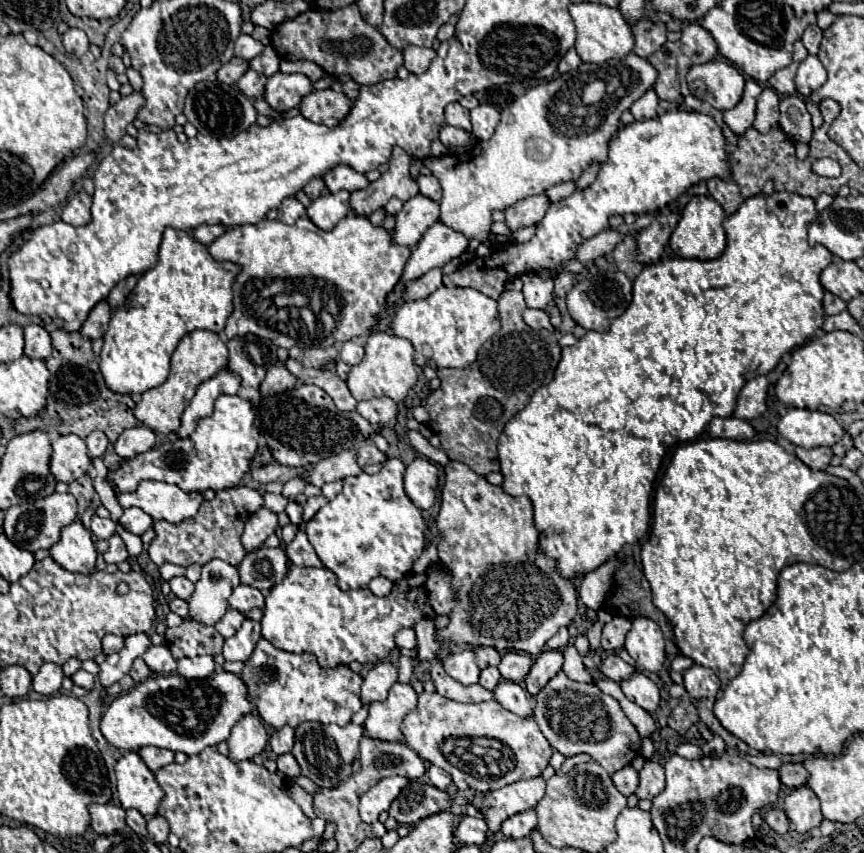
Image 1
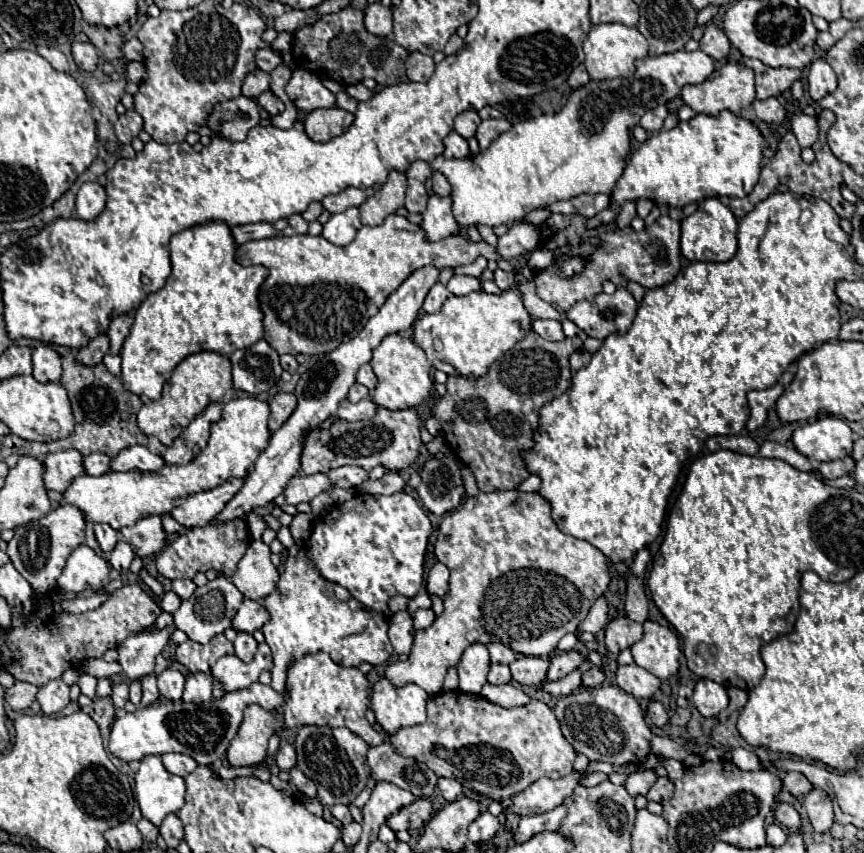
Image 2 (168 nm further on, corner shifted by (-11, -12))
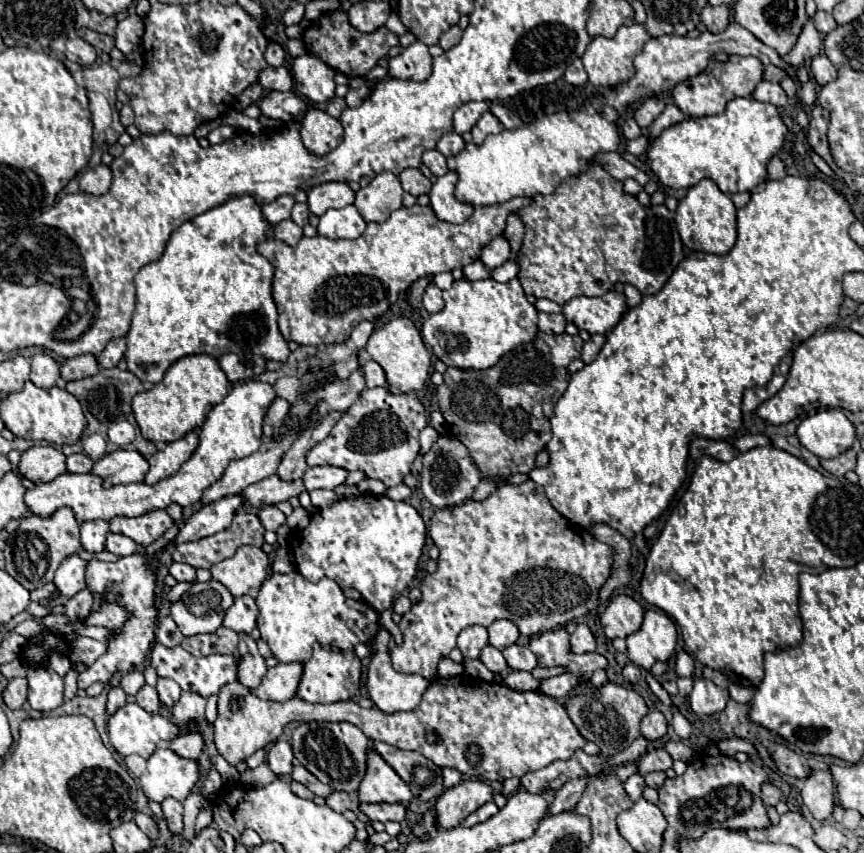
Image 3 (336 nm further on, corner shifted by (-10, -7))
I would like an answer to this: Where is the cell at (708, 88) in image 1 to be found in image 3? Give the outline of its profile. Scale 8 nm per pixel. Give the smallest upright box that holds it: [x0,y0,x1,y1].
[672,55,762,117]

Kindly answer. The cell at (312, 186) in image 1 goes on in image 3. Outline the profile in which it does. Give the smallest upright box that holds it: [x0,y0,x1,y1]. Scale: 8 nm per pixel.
[292,203,310,227]

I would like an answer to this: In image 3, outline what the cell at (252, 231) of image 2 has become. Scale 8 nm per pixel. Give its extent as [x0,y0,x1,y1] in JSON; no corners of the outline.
[262,195,294,225]

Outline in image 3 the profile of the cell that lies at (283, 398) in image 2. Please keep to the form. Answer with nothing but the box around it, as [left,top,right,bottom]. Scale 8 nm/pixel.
[264,397,290,437]

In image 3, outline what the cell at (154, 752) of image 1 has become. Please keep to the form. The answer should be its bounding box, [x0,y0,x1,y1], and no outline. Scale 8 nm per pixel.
[170,733,204,761]

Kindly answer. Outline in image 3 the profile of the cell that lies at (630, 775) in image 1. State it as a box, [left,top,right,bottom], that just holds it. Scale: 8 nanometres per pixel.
[638,747,672,777]

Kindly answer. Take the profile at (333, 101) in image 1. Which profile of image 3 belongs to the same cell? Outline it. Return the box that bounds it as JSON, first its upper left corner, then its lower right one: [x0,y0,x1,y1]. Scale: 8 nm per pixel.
[302,109,344,155]

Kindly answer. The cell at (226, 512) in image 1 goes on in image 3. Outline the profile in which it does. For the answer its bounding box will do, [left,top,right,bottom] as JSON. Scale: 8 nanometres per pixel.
[172,509,264,569]

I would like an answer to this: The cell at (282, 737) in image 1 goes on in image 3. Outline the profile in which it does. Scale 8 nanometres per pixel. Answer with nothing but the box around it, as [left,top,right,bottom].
[268,739,292,775]

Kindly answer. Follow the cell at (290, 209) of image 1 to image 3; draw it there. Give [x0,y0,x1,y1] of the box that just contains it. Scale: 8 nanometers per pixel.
[274,219,302,245]

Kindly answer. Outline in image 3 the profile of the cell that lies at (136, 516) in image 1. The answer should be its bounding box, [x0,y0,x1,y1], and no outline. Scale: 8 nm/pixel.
[108,509,174,547]

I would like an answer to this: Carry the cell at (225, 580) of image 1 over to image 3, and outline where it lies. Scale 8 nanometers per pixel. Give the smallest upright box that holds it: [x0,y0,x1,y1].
[170,581,232,635]

